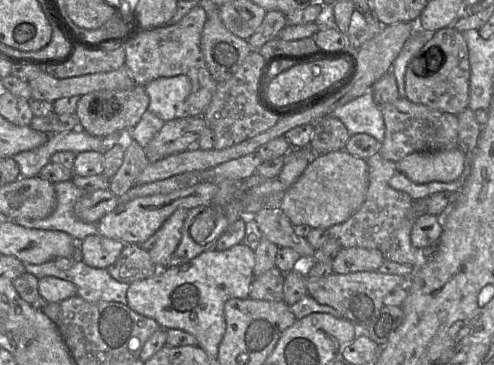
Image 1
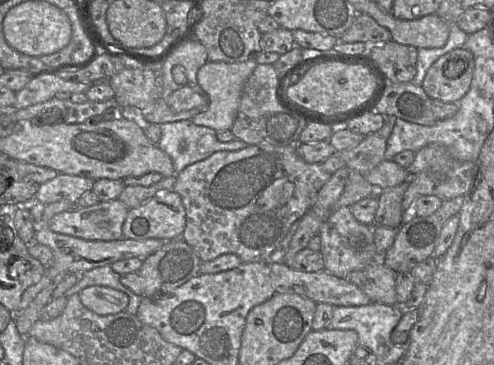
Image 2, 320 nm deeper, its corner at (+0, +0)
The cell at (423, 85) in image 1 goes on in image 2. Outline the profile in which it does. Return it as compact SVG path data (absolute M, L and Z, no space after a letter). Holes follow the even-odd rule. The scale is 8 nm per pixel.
M464 47L456 48L429 67L421 87L430 99L458 103L469 89L473 72L472 53Z

